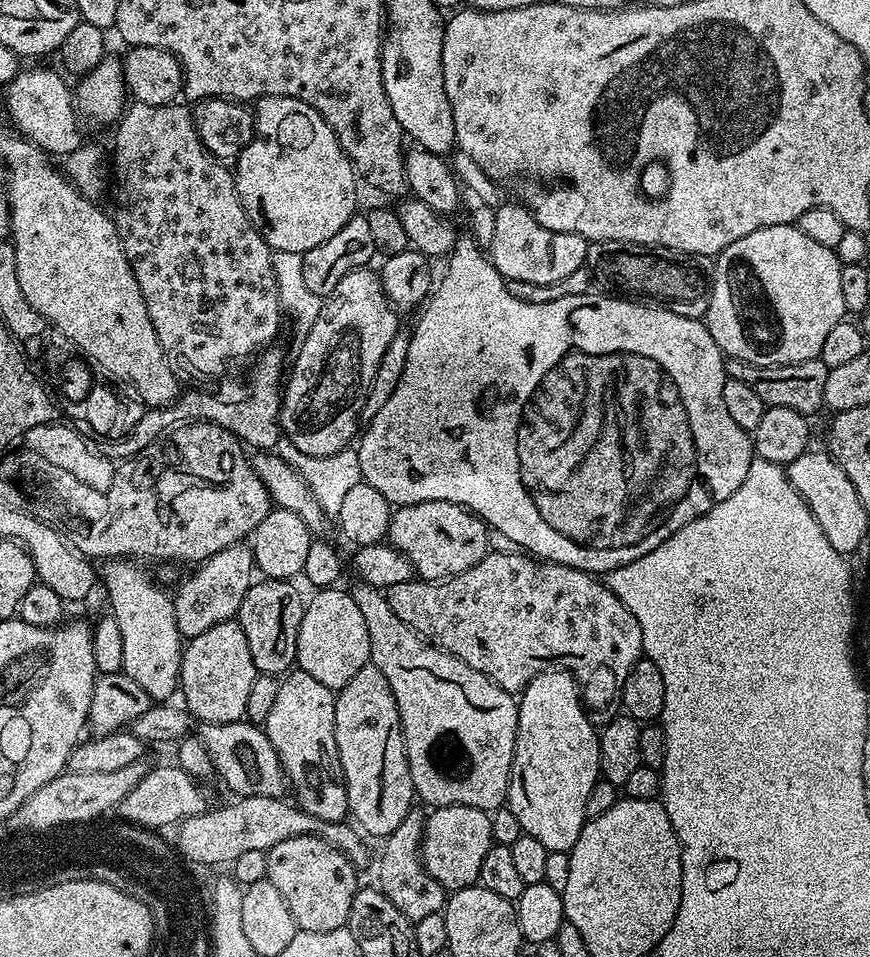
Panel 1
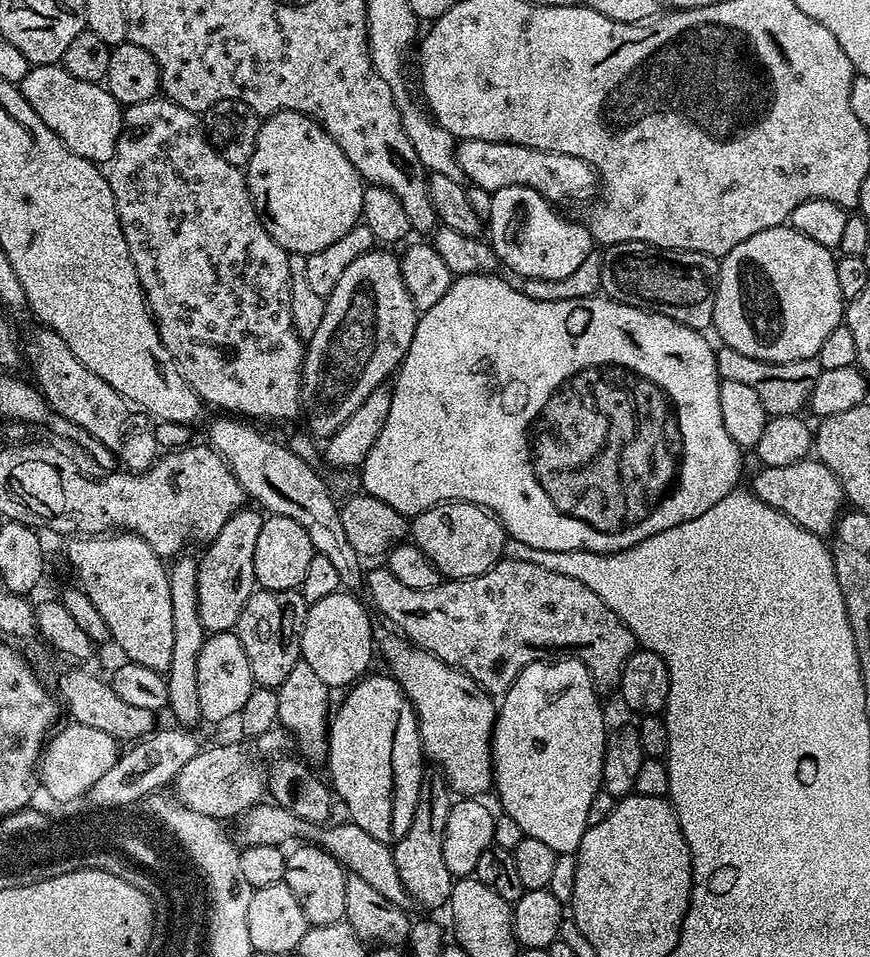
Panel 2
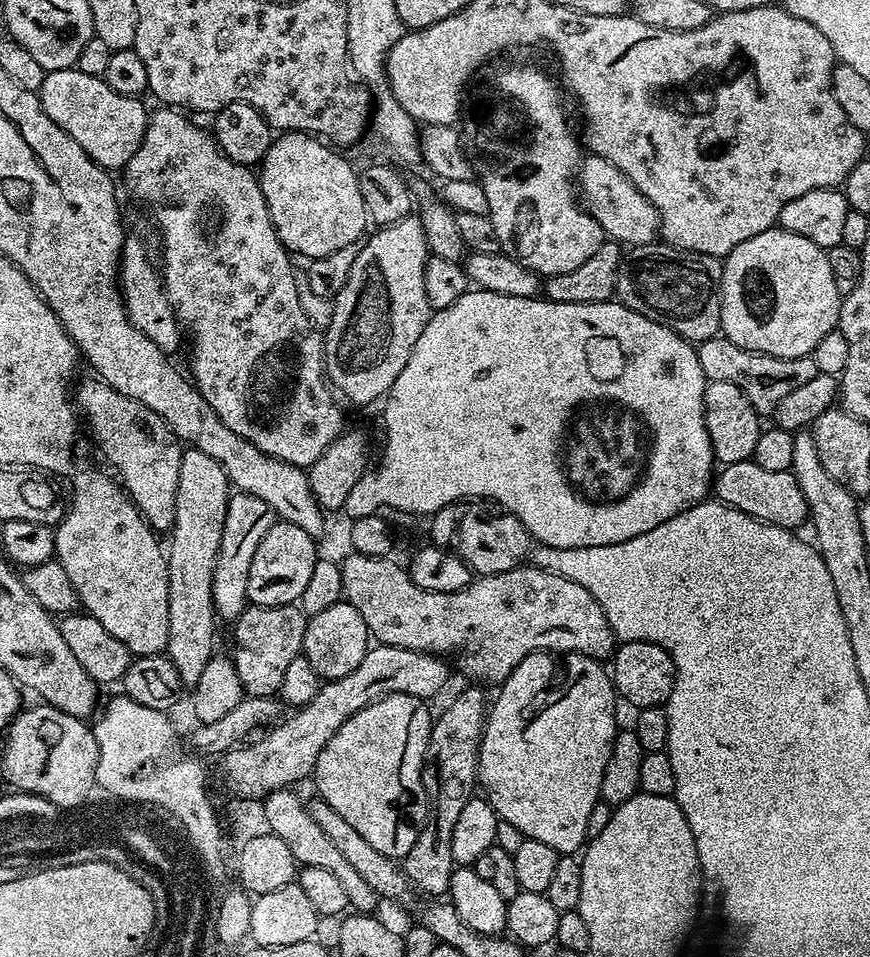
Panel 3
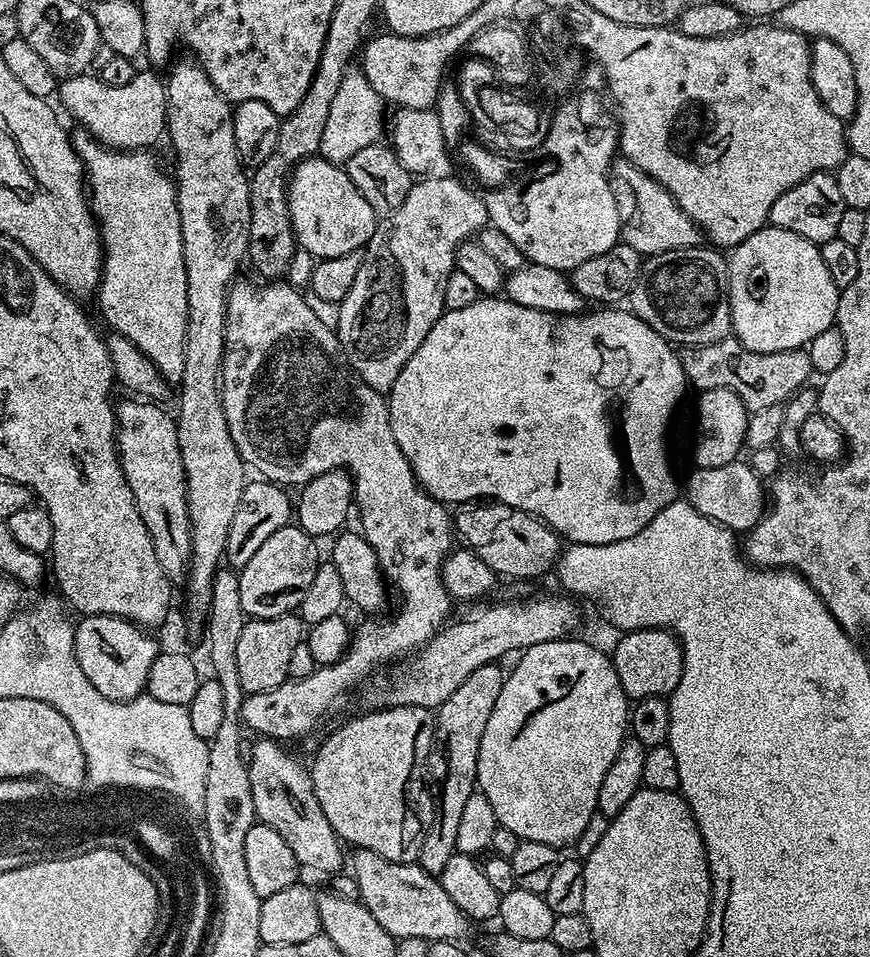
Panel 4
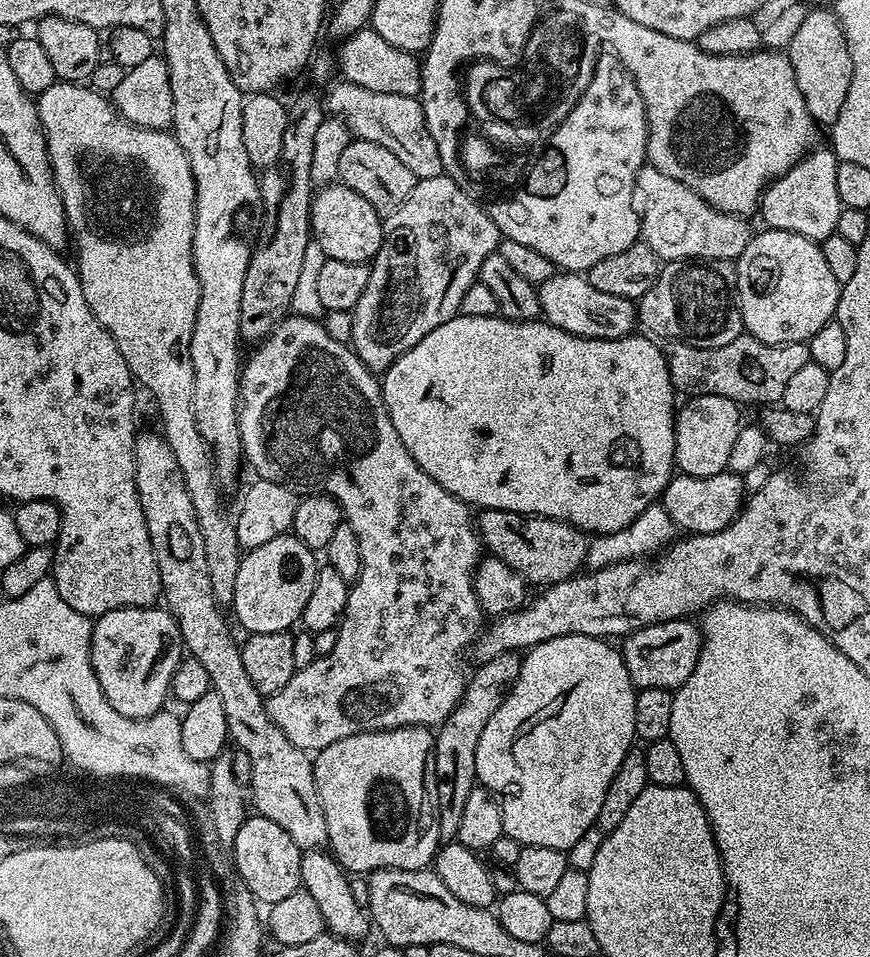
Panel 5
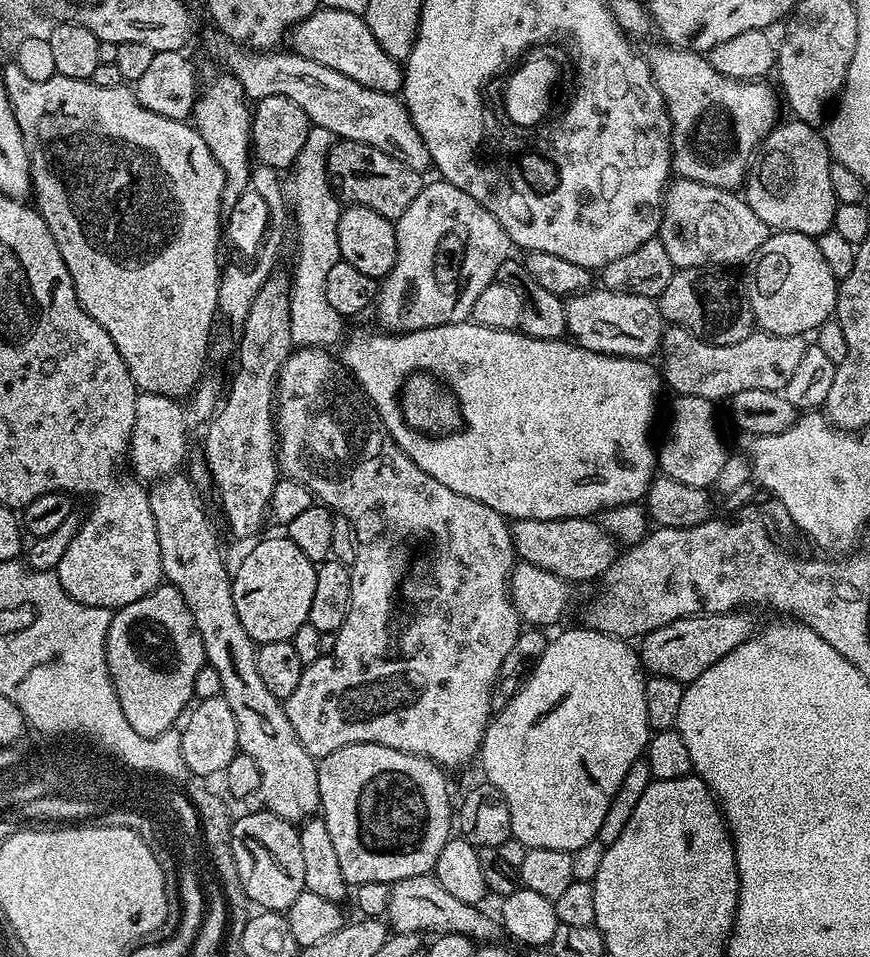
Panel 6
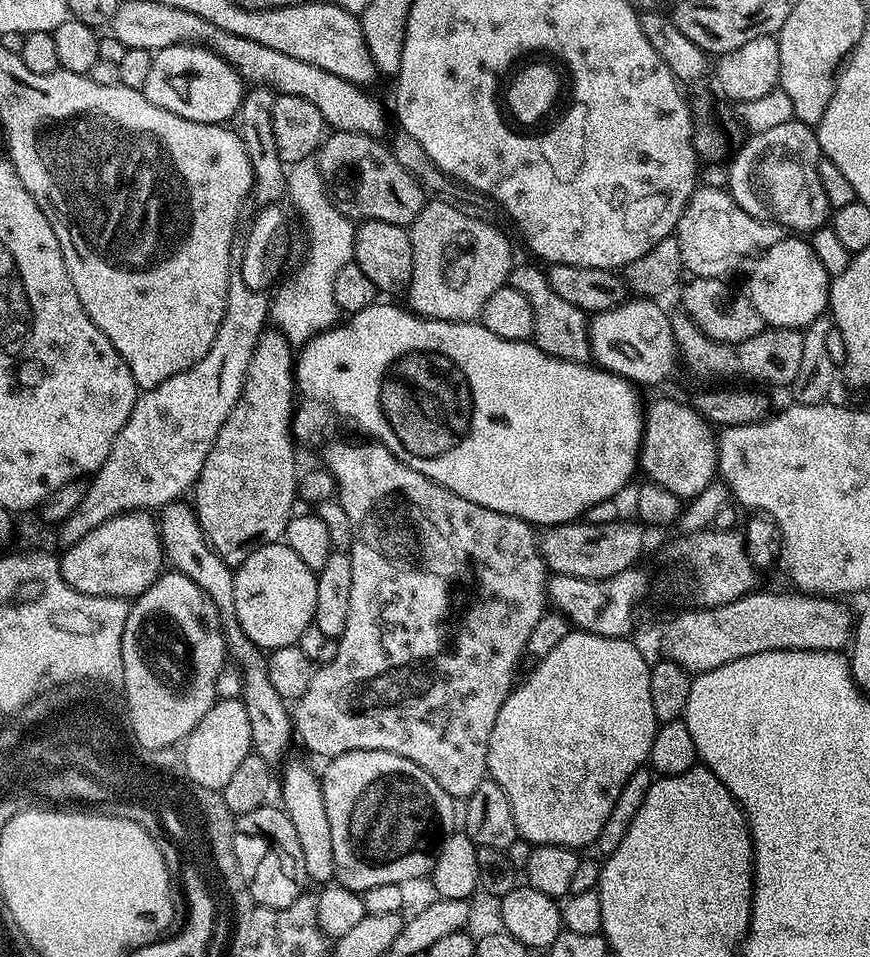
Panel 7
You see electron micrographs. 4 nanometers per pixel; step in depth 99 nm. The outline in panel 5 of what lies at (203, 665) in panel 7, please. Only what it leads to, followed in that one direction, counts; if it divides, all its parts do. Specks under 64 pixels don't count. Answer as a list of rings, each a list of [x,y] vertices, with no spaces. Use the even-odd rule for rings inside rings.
[[[164,606],[150,608],[119,608],[95,617],[90,642],[90,658],[98,686],[108,692],[108,701],[116,704],[119,712],[128,712],[128,716],[148,716],[156,704],[164,701],[164,688],[172,685],[172,676],[182,661],[182,641],[178,622]]]

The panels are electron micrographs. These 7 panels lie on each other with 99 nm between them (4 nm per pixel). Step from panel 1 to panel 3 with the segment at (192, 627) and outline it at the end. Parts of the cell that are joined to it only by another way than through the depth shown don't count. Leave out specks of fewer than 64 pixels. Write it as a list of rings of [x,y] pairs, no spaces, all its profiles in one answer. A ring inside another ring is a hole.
[[[239,490],[229,495],[226,526],[222,526],[222,546],[214,566],[214,606],[221,621],[232,622],[243,614],[248,604],[246,582],[250,582],[250,562],[254,559],[254,550],[258,550],[258,542],[262,542],[266,530],[270,530],[277,520],[276,513],[270,510],[266,502],[262,502],[262,498],[254,498],[254,494]]]

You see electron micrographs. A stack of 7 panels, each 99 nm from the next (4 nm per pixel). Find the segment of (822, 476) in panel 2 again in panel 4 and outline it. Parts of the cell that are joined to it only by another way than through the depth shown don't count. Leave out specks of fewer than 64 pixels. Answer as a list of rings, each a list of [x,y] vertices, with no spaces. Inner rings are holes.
[[[737,458],[726,466],[697,467],[688,476],[686,499],[698,514],[726,526],[731,532],[747,534],[766,511],[766,484],[748,462]]]

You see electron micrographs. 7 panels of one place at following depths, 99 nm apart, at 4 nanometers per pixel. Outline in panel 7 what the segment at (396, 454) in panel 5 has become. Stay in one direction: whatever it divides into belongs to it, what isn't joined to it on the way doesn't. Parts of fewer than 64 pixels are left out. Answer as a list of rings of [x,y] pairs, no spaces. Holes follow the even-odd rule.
[[[360,440],[334,441],[325,450],[322,460],[323,467],[336,480],[338,503],[346,510],[352,527],[350,614],[346,614],[346,630],[338,638],[338,655],[334,662],[319,665],[312,673],[310,690],[295,701],[294,732],[299,743],[301,740],[314,755],[323,758],[341,756],[354,750],[382,750],[410,758],[410,762],[422,766],[422,770],[426,770],[426,774],[430,774],[430,778],[434,778],[446,794],[464,802],[488,776],[490,730],[494,730],[494,721],[498,719],[498,710],[502,710],[502,702],[506,702],[517,683],[516,667],[520,659],[525,659],[530,634],[549,607],[550,569],[540,553],[538,532],[533,525],[513,516],[498,514],[498,510],[486,510],[486,506],[478,506],[446,490],[446,486],[426,478],[426,474],[418,474],[418,470],[403,464],[381,444]]]

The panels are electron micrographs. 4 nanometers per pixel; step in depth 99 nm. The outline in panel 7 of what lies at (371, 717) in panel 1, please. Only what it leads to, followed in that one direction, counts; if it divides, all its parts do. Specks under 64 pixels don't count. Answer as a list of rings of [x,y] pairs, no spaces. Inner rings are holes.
[[[354,750],[331,757],[322,768],[320,785],[326,802],[326,818],[330,821],[330,842],[334,846],[335,879],[350,890],[363,893],[370,886],[386,882],[407,885],[408,880],[431,873],[442,842],[458,828],[458,804],[422,766],[393,752]]]

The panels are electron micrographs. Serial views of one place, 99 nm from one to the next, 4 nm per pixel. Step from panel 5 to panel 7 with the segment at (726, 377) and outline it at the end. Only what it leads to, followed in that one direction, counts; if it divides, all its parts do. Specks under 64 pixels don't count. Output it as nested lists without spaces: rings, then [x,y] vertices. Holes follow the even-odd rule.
[[[687,312],[671,313],[674,342],[679,359],[684,360],[700,376],[737,376],[740,380],[757,380],[774,387],[791,386],[797,376],[802,359],[803,331],[795,328],[774,328],[759,332],[754,338],[737,344],[724,344],[711,338],[699,328]]]

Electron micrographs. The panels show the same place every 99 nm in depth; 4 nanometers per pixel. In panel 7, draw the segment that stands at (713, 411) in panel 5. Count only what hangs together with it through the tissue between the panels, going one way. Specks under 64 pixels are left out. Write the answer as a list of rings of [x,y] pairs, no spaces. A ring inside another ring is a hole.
[[[656,400],[651,405],[647,405],[644,413],[644,437],[640,443],[640,463],[638,465],[641,473],[645,472],[647,479],[653,484],[662,486],[670,490],[675,496],[681,498],[691,498],[702,494],[706,486],[710,486],[718,476],[718,465],[716,463],[716,441],[717,433],[713,425],[707,424],[692,409],[691,403],[680,400]]]

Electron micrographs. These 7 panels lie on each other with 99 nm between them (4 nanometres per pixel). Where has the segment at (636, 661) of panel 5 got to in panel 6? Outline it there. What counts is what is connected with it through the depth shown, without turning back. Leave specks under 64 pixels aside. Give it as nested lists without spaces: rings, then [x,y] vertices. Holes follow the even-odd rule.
[[[748,610],[719,612],[713,616],[687,616],[670,622],[658,630],[648,633],[638,644],[640,663],[645,673],[662,678],[674,678],[682,685],[687,685],[698,674],[706,674],[714,662],[730,654],[742,642],[746,642],[757,631],[758,623]]]

